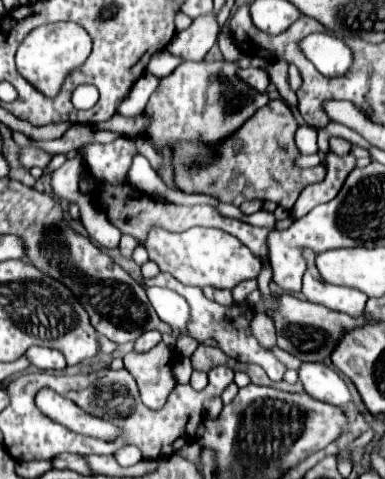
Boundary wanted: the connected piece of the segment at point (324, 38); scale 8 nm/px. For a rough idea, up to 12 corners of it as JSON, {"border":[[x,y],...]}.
{"border":[[329,33],[300,42],[316,70],[344,76],[354,62],[350,46]]}

